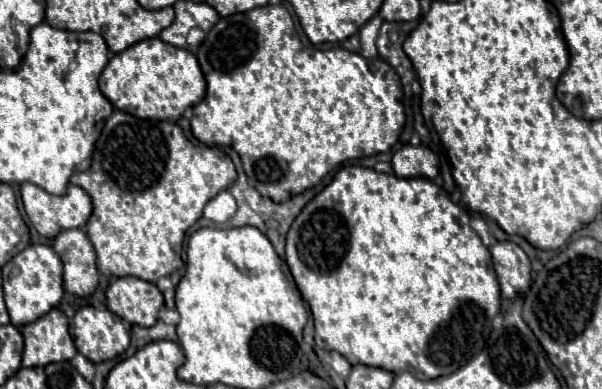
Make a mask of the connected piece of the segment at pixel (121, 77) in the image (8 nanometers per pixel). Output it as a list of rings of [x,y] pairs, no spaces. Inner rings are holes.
[[[150,37],[116,53],[100,75],[100,91],[120,111],[140,119],[178,121],[186,107],[196,105],[206,93],[206,81],[196,57],[188,49],[162,43]]]

